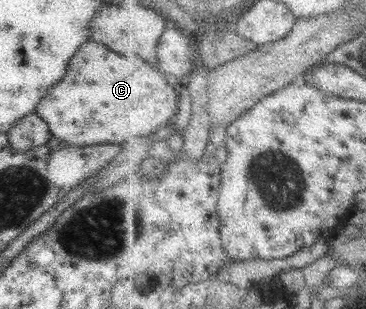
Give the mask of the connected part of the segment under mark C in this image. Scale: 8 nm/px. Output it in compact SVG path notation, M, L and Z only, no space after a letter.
M86 43L68 61L66 75L46 91L35 112L48 124L51 136L83 147L150 135L180 113L178 103L180 94L152 63L134 55L118 55L98 43Z

